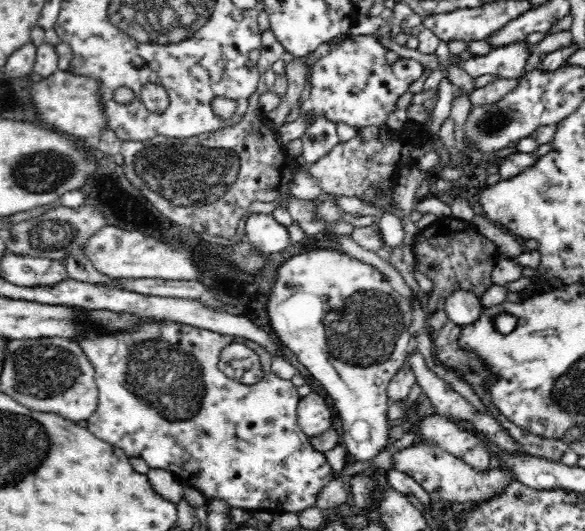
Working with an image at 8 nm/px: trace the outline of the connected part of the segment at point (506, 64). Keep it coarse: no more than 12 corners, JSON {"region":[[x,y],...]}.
{"region":[[528,41],[492,47],[468,58],[472,78],[491,75],[517,79],[531,55]]}

